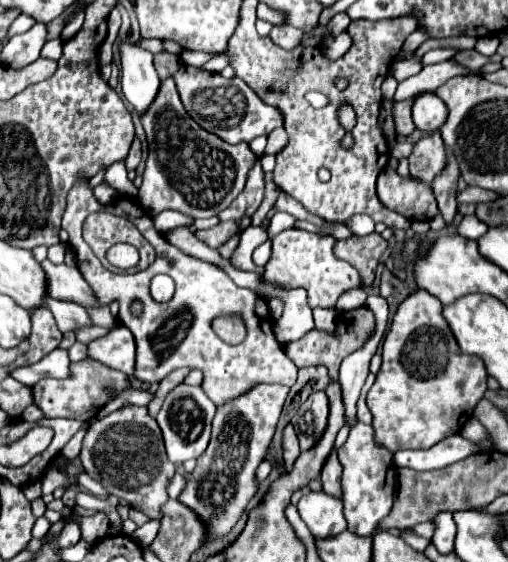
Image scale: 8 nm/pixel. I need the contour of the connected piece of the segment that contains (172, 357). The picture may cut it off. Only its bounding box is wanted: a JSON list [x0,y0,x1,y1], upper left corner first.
[63,178,297,404]

